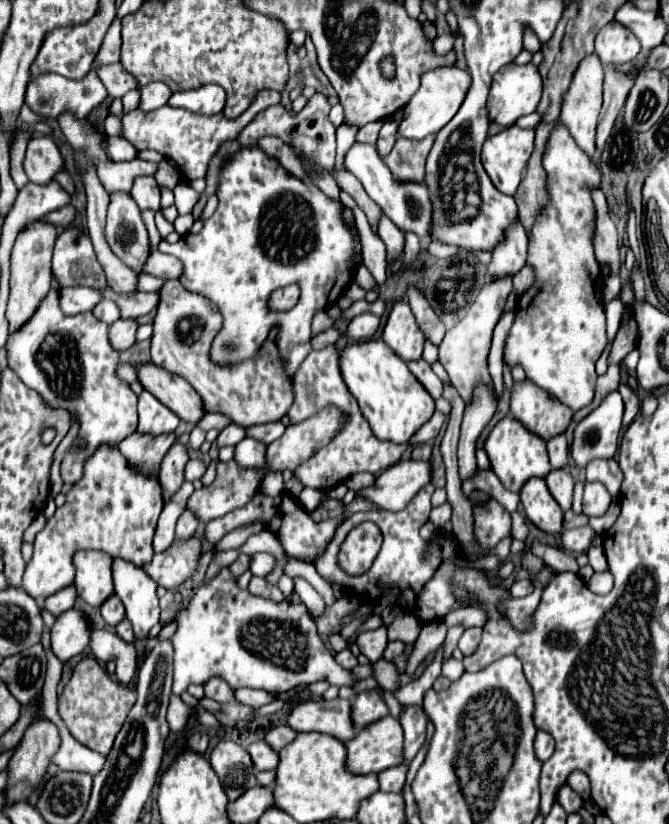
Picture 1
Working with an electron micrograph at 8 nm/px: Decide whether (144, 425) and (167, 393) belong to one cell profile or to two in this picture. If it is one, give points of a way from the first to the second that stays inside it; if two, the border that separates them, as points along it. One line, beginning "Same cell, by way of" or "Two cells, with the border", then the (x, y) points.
Two cells, with the border (145, 390), (148, 390), (154, 397), (157, 397), (158, 401), (161, 401), (181, 420)

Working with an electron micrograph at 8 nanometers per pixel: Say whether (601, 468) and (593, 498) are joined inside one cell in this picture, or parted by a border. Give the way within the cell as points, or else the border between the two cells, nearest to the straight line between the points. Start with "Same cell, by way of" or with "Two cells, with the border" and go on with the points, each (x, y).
Two cells, with the border (586, 482), (601, 483), (610, 492), (611, 498), (613, 498)

